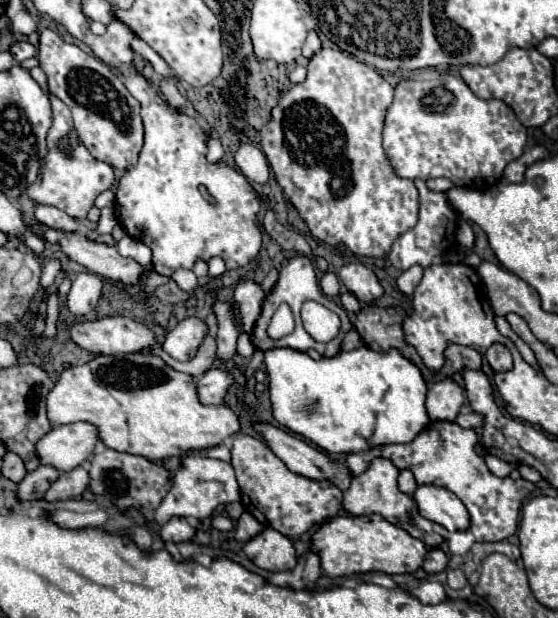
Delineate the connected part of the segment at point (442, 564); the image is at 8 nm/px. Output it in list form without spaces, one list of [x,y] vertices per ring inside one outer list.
[[[432,548],[426,558],[424,558],[424,564],[422,568],[428,572],[428,574],[436,574],[436,572],[442,572],[444,568],[448,566],[448,556],[442,548]]]

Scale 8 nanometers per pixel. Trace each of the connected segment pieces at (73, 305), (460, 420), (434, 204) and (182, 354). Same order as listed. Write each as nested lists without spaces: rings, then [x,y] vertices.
[[[80,272],[76,274],[74,282],[72,282],[72,290],[68,294],[68,308],[72,314],[82,316],[92,312],[92,308],[96,306],[100,294],[102,294],[102,278],[98,274],[92,272]]]
[[[464,410],[456,416],[456,424],[460,424],[462,428],[480,428],[484,424],[484,418],[478,412]]]
[[[420,178],[414,180],[418,192],[420,192],[420,216],[418,216],[418,224],[400,234],[390,252],[388,252],[388,260],[394,268],[398,270],[408,270],[410,266],[414,264],[420,264],[420,266],[430,266],[430,264],[444,264],[448,262],[448,256],[456,250],[456,238],[454,238],[454,232],[456,232],[456,222],[458,222],[458,214],[452,210],[450,202],[446,200],[446,196],[442,192],[432,192],[426,188],[426,182],[422,182]]]
[[[188,316],[182,322],[178,322],[176,328],[172,328],[162,344],[162,348],[180,362],[188,362],[198,352],[198,346],[202,344],[204,336],[208,334],[208,324],[202,318]]]

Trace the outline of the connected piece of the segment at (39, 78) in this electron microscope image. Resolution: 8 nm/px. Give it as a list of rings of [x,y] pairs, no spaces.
[[[32,68],[30,70],[32,78],[40,84],[40,88],[50,96],[50,104],[52,104],[52,128],[46,136],[46,144],[48,144],[48,154],[44,158],[44,166],[40,170],[40,178],[28,188],[28,196],[36,202],[36,204],[50,204],[50,206],[56,206],[60,210],[64,210],[68,216],[72,218],[86,218],[88,210],[94,206],[94,200],[100,192],[112,188],[114,184],[114,170],[112,166],[96,160],[90,156],[90,152],[86,150],[86,146],[76,146],[76,150],[72,152],[72,156],[64,156],[58,148],[56,148],[56,142],[60,142],[62,136],[68,134],[68,130],[72,128],[72,114],[70,114],[70,108],[60,102],[54,94],[48,92],[48,84],[46,84],[46,74],[42,68]]]

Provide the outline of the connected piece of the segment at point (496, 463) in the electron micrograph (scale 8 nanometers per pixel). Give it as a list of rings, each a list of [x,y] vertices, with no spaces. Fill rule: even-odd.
[[[486,456],[486,464],[488,464],[488,470],[500,478],[506,478],[512,470],[518,468],[518,464],[512,464],[512,462],[504,462],[496,456]]]

